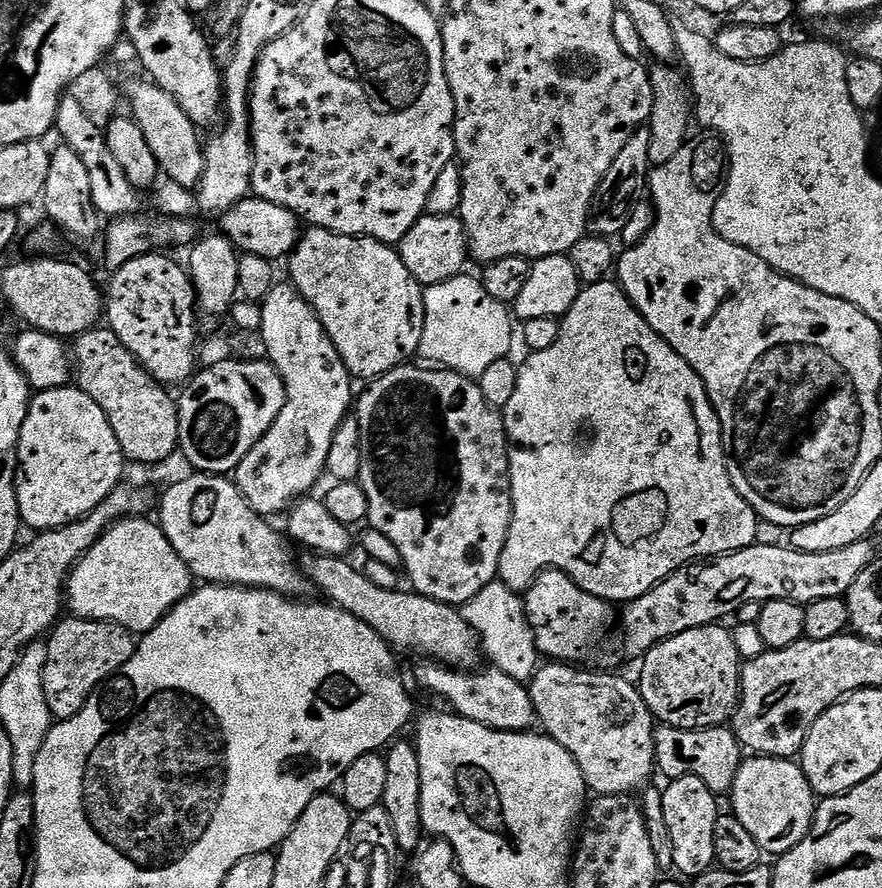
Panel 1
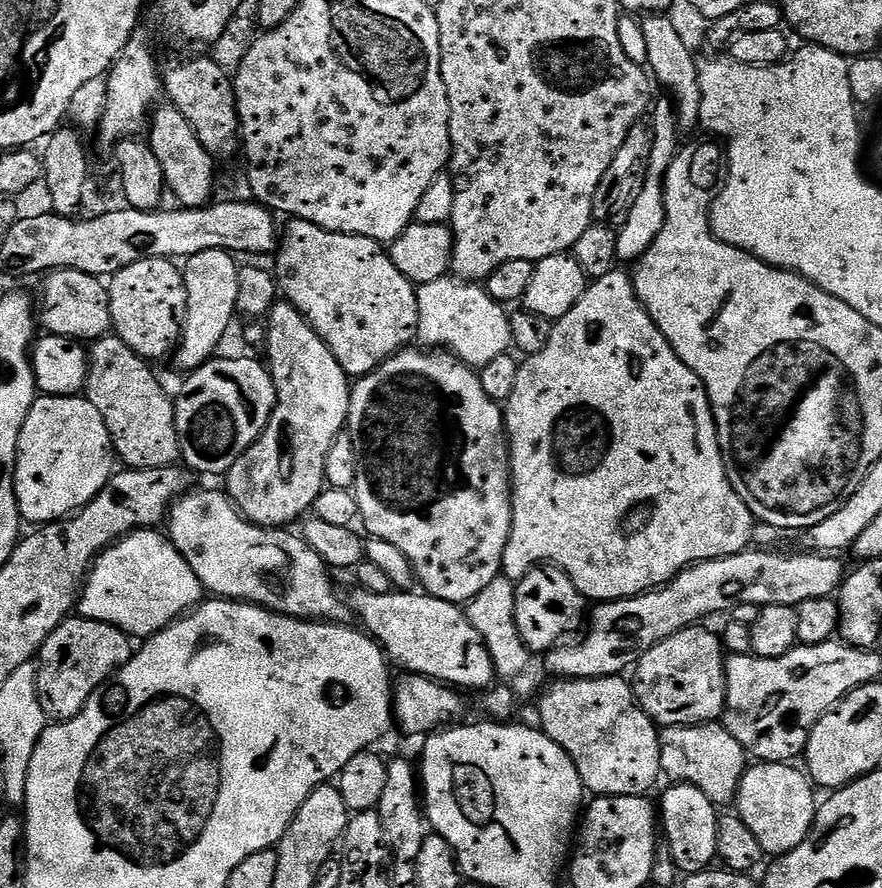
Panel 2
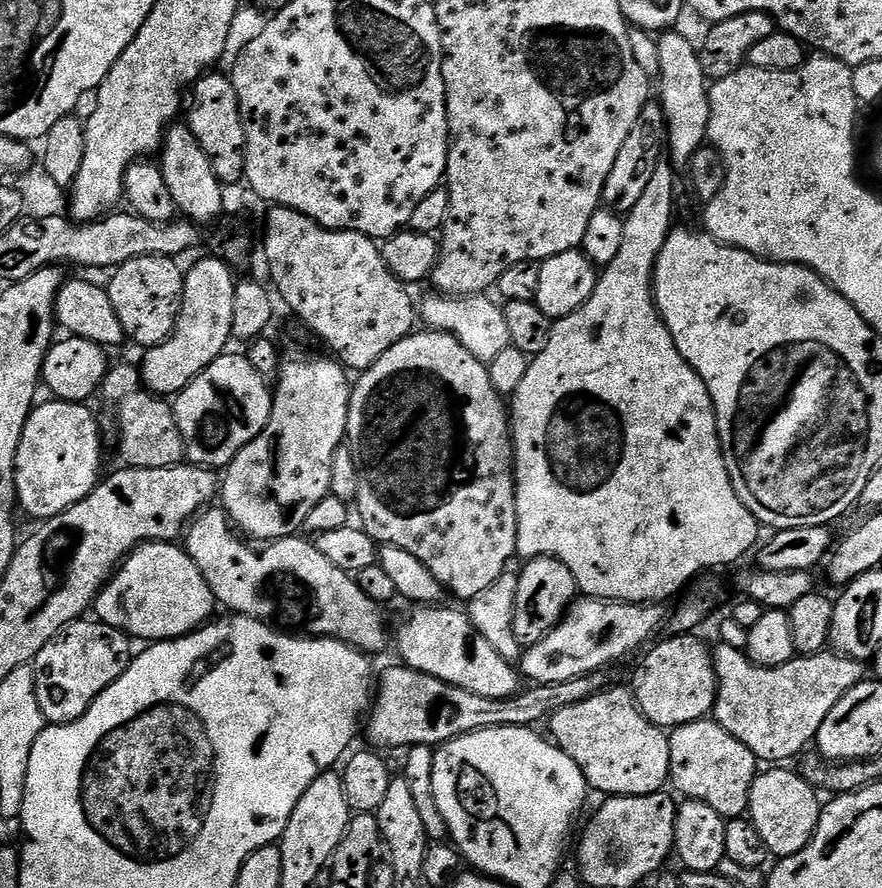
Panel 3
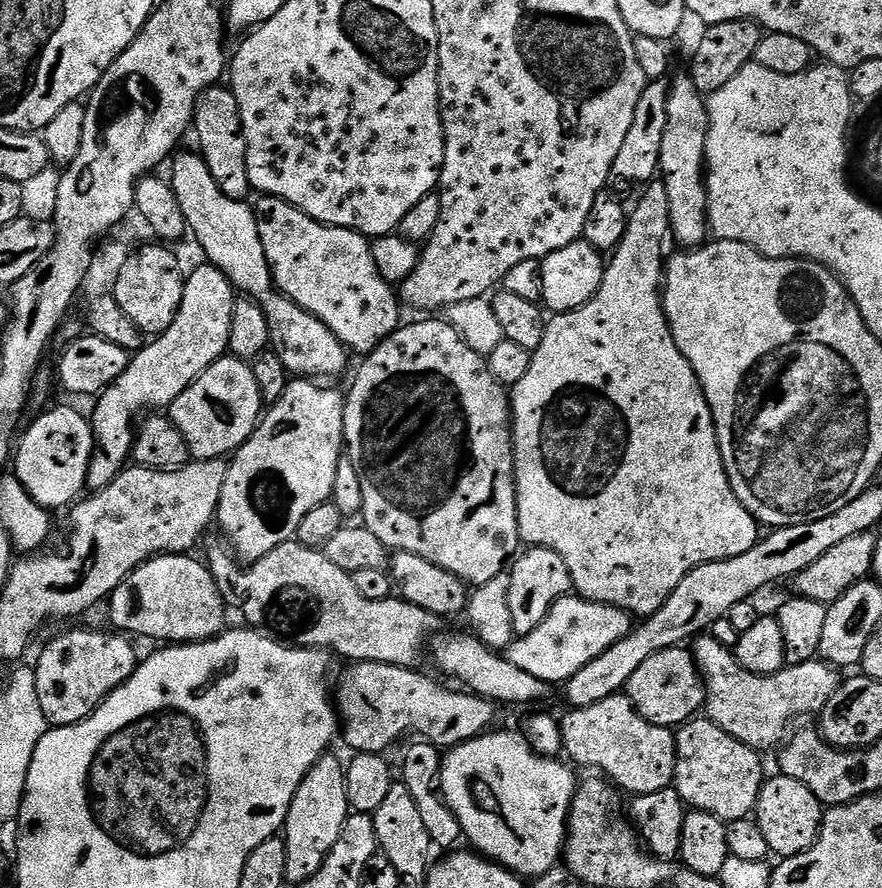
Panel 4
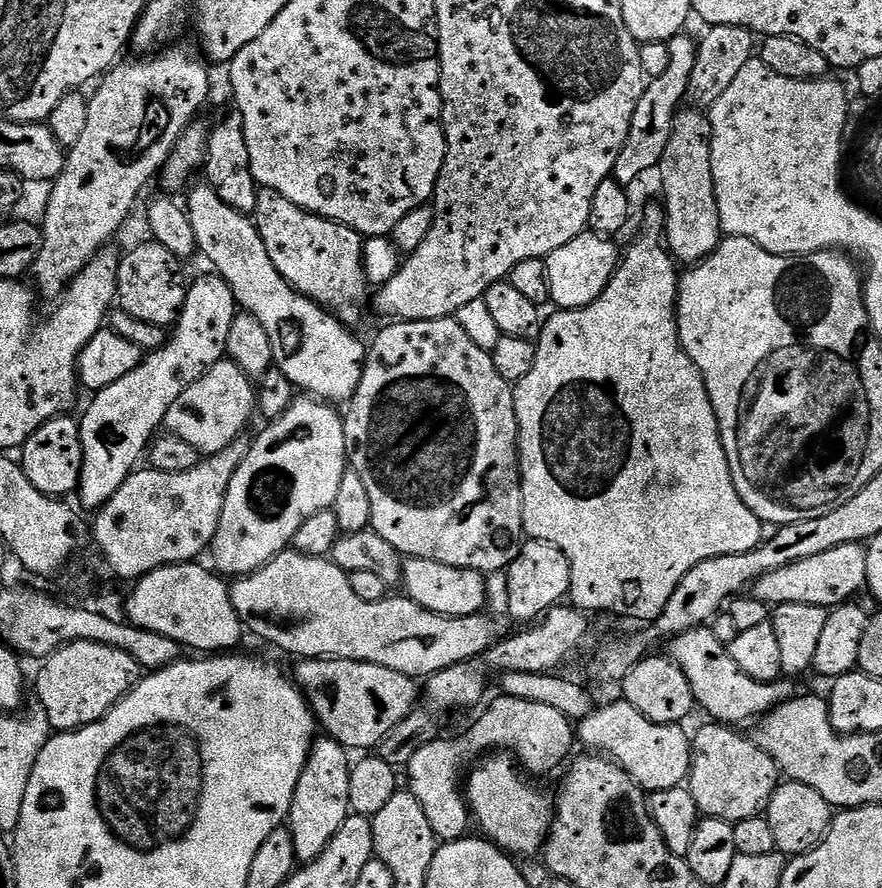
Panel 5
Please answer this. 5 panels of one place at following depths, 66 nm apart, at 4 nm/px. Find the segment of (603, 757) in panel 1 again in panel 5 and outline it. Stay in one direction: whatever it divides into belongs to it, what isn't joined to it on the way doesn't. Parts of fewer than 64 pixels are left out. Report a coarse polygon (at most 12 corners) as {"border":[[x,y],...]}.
{"border":[[623,698],[579,721],[585,749],[651,794],[681,787],[692,741]]}

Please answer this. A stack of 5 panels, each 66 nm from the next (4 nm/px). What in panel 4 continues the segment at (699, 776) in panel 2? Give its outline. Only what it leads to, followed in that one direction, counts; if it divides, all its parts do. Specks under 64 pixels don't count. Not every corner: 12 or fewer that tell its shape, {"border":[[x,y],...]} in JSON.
{"border":[[714,721],[676,737],[676,793],[695,811],[747,820],[761,753]]}

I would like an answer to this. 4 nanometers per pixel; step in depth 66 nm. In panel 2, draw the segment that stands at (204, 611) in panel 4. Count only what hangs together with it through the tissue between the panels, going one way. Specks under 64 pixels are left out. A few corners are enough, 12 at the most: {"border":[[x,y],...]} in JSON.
{"border":[[163,531],[96,557],[78,612],[147,638],[205,590]]}

